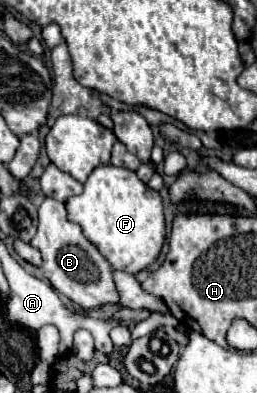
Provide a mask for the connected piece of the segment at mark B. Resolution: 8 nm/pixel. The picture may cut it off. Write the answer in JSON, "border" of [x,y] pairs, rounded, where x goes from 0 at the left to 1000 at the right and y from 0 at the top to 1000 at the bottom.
{"border":[[[175,501],[152,527],[152,583],[136,608],[121,613],[136,634],[160,644],[160,690],[198,715],[198,725],[276,761],[284,771],[315,776],[323,786],[377,786],[401,776],[463,781],[471,756],[440,715],[440,679],[393,649],[393,639],[323,598],[315,578],[261,557],[253,517],[214,511],[206,501]]]}

